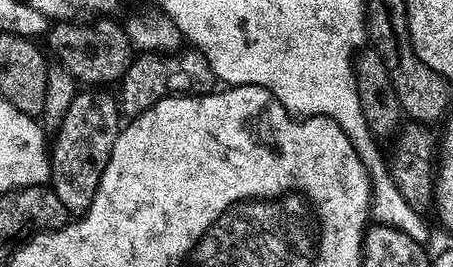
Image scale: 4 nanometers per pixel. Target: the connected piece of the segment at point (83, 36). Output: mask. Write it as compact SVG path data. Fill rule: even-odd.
M100 19L98 23L55 23L45 36L45 47L52 56L56 55L58 62L73 78L83 85L111 85L114 81L122 80L133 60L133 48L126 30L119 27L111 19Z

